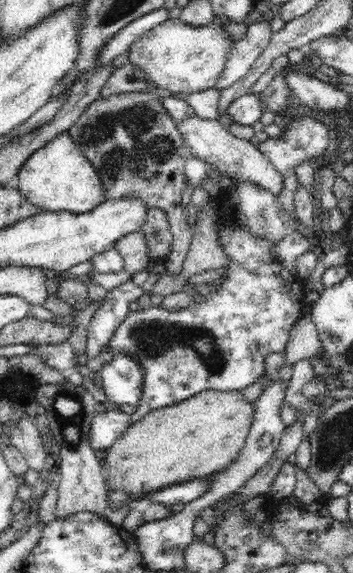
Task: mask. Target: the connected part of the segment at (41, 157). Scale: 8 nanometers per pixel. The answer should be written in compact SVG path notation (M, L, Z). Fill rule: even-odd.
M68 131L50 139L31 154L17 174L18 191L30 204L50 212L89 213L105 201L104 185L93 164L82 154Z

